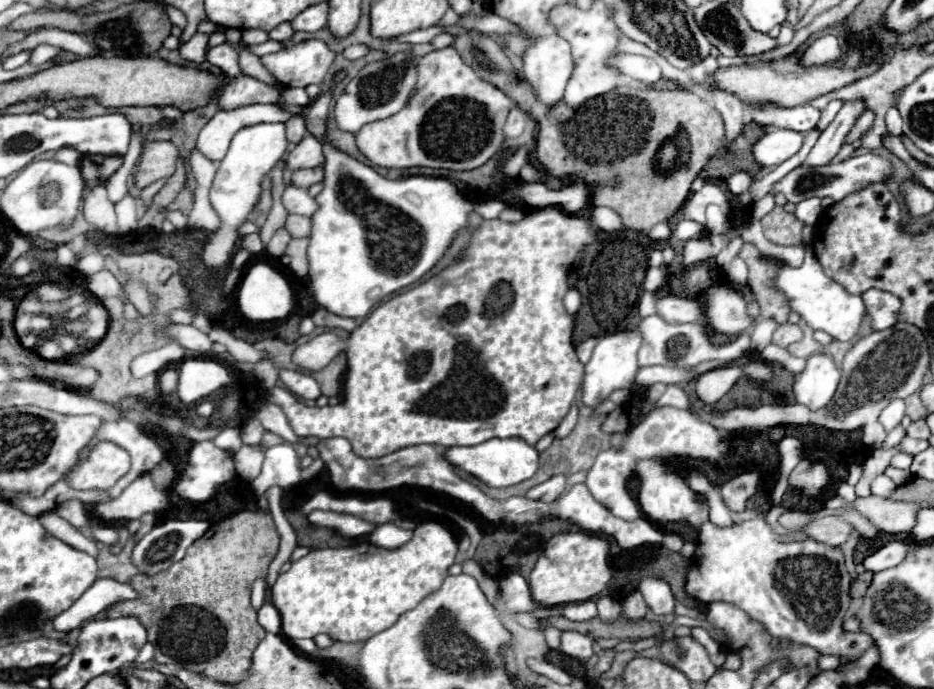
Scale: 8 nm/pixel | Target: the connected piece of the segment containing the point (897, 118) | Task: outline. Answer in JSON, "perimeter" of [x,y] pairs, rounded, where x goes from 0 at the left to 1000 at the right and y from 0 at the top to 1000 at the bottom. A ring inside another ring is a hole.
{"perimeter":[[[960,155],[950,161],[948,179],[950,179],[950,187],[952,187],[954,196],[965,196],[965,167],[963,167],[963,158]]]}

